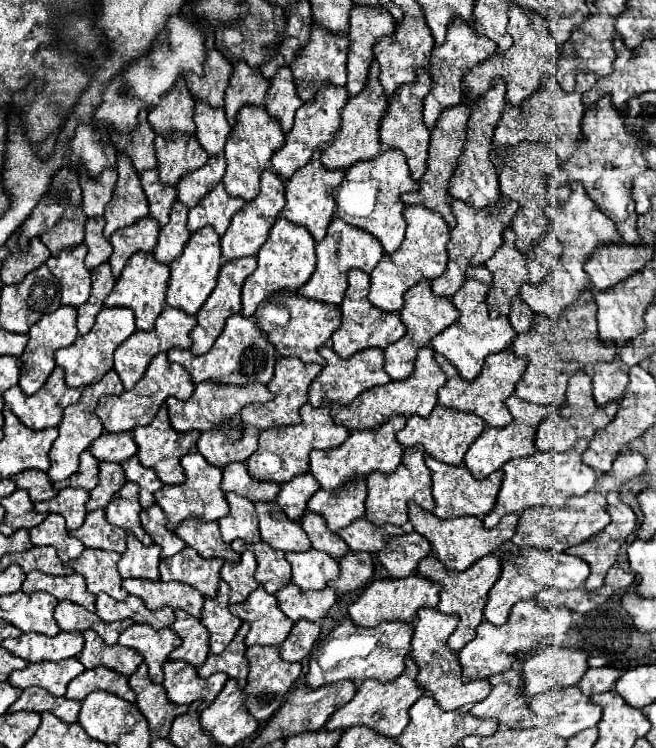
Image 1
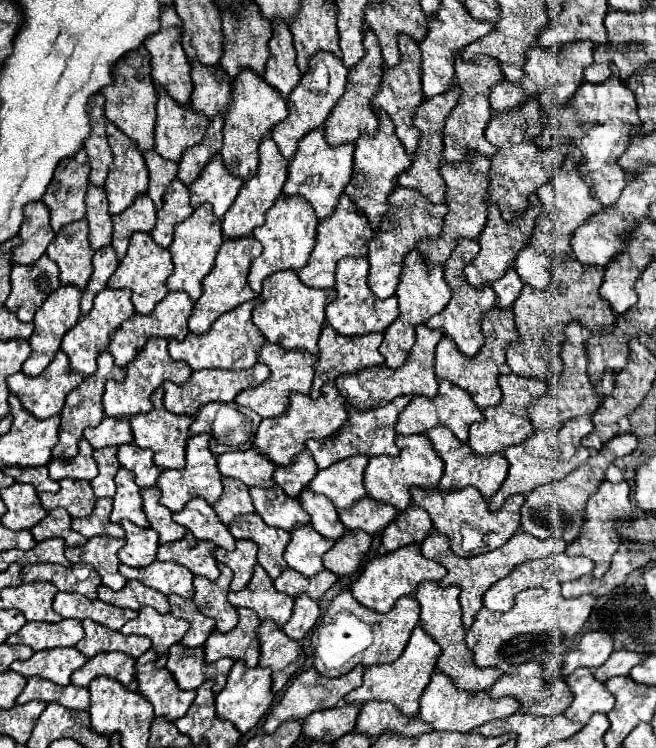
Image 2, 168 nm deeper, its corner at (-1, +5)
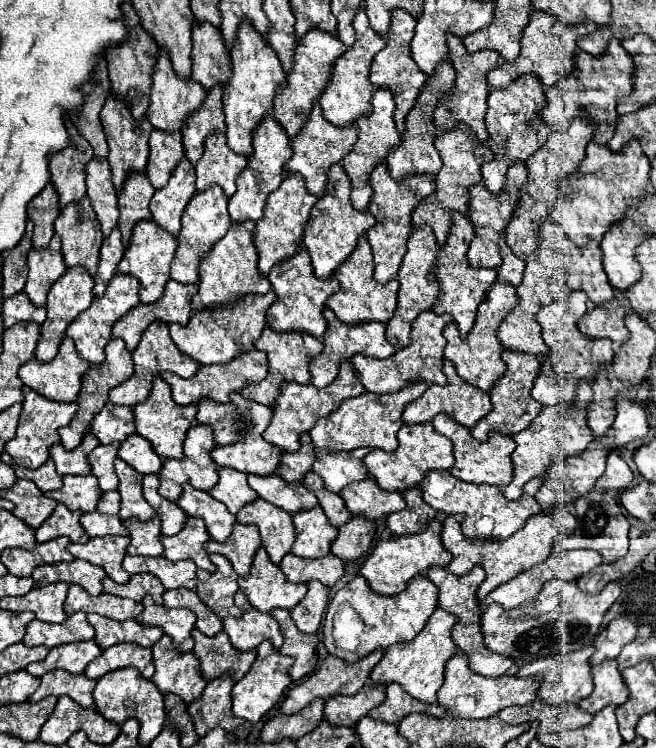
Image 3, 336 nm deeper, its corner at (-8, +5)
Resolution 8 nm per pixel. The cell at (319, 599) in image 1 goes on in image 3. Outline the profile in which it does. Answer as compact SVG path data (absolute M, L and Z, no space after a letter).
M289 552L281 560L279 566L285 572L287 580L291 580L291 582L319 580L327 588L331 588L343 576L343 560L339 560L331 552L319 560L303 560L303 558L297 558L295 554Z

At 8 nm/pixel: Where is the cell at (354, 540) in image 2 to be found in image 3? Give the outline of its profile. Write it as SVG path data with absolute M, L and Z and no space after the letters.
M351 516L351 520L339 528L331 544L331 552L341 560L357 560L365 556L371 548L375 536L375 522L367 520L365 516Z

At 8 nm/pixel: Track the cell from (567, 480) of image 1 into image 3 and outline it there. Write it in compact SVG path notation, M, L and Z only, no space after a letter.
M581 380L575 394L575 404L571 404L571 408L559 408L559 406L543 408L539 416L531 422L531 426L527 426L523 432L513 436L517 448L511 454L513 480L509 482L509 486L503 488L507 500L517 500L523 494L523 484L529 482L531 478L543 476L557 456L565 456L565 454L575 456L589 446L589 442L593 440L593 432L587 426L587 406L591 404L591 396L593 396L591 384L587 380Z

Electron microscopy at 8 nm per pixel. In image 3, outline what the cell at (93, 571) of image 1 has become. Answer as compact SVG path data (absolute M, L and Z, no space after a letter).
M97 536L85 544L69 544L69 552L75 558L83 558L91 564L101 566L113 582L127 582L129 574L123 570L121 560L127 554L129 536Z

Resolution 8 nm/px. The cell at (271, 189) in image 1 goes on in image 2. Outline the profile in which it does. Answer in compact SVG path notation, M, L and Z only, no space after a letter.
M264 138L260 144L260 166L258 166L258 174L254 178L250 178L240 194L236 196L232 208L224 214L222 218L222 234L226 240L234 240L234 238L246 238L254 232L254 228L264 224L264 216L266 210L270 208L270 204L274 204L280 196L282 196L282 186L286 182L286 174L288 174L288 160L284 160L276 148L276 144L272 142L272 138Z

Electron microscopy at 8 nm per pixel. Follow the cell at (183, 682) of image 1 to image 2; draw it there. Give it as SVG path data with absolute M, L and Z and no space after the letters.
M172 646L168 652L166 668L174 676L176 684L182 690L196 690L202 682L214 680L214 694L218 694L226 686L226 676L232 668L232 660L222 658L214 664L204 662L204 648L186 648L186 646Z

